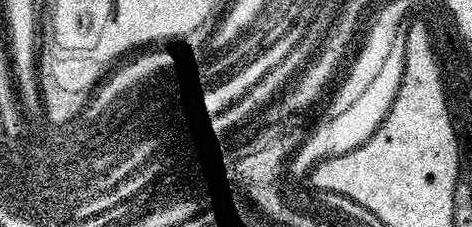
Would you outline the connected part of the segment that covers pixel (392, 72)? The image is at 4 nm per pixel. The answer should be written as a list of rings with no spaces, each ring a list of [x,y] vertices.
[[[395,46],[393,58],[398,62],[387,64],[381,77],[369,83],[369,86],[365,87],[364,93],[361,93],[360,97],[356,98],[356,101],[344,113],[340,113],[339,116],[329,116],[307,139],[305,137],[301,140],[300,146],[293,152],[288,163],[292,178],[304,179],[313,170],[310,159],[321,163],[323,159],[343,155],[364,145],[364,141],[368,141],[368,137],[372,137],[372,133],[376,133],[376,129],[392,109],[392,101],[396,101],[396,93],[400,93],[400,81],[404,77],[404,65],[400,60],[404,51],[403,46]]]

